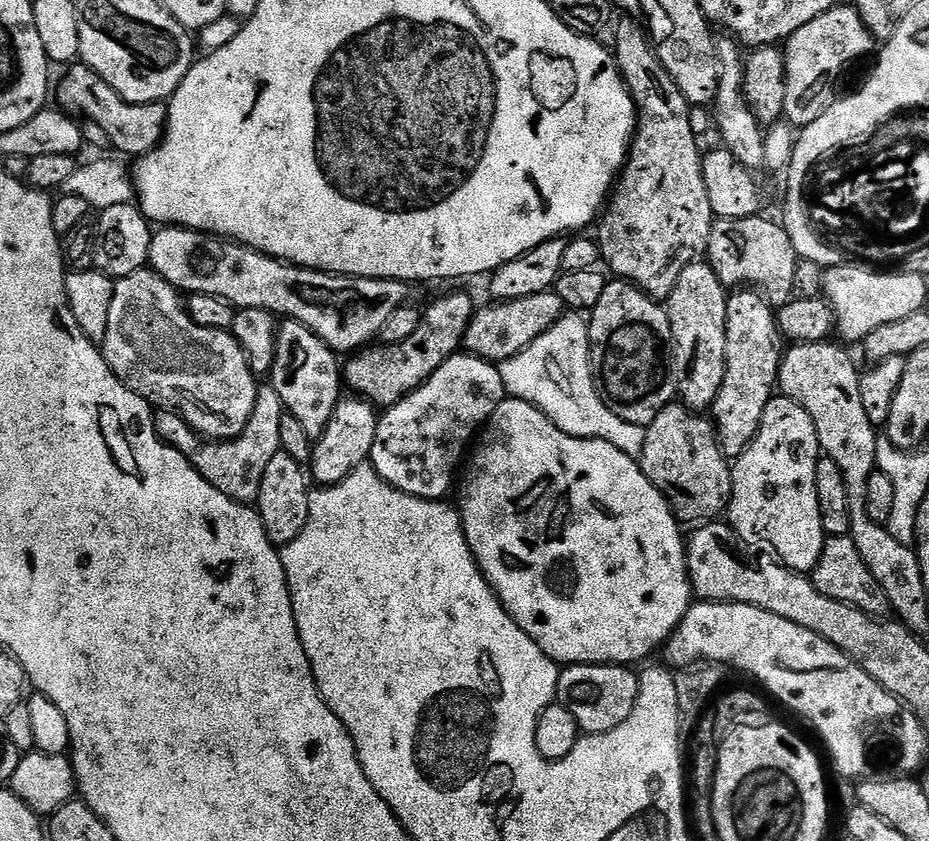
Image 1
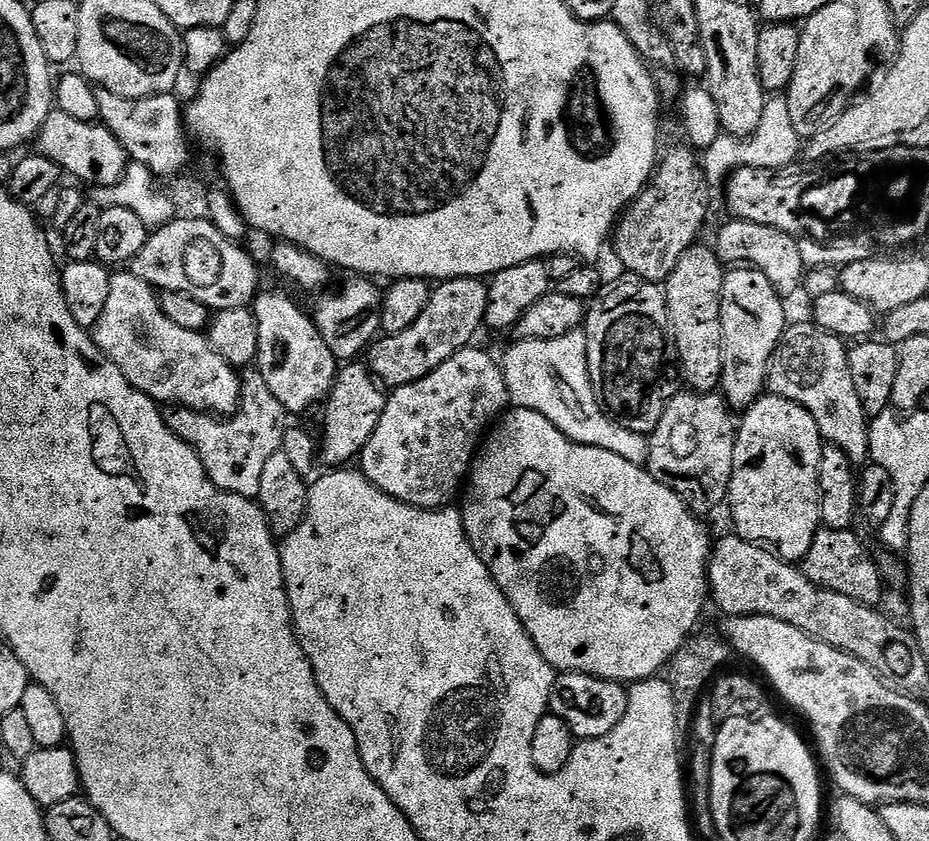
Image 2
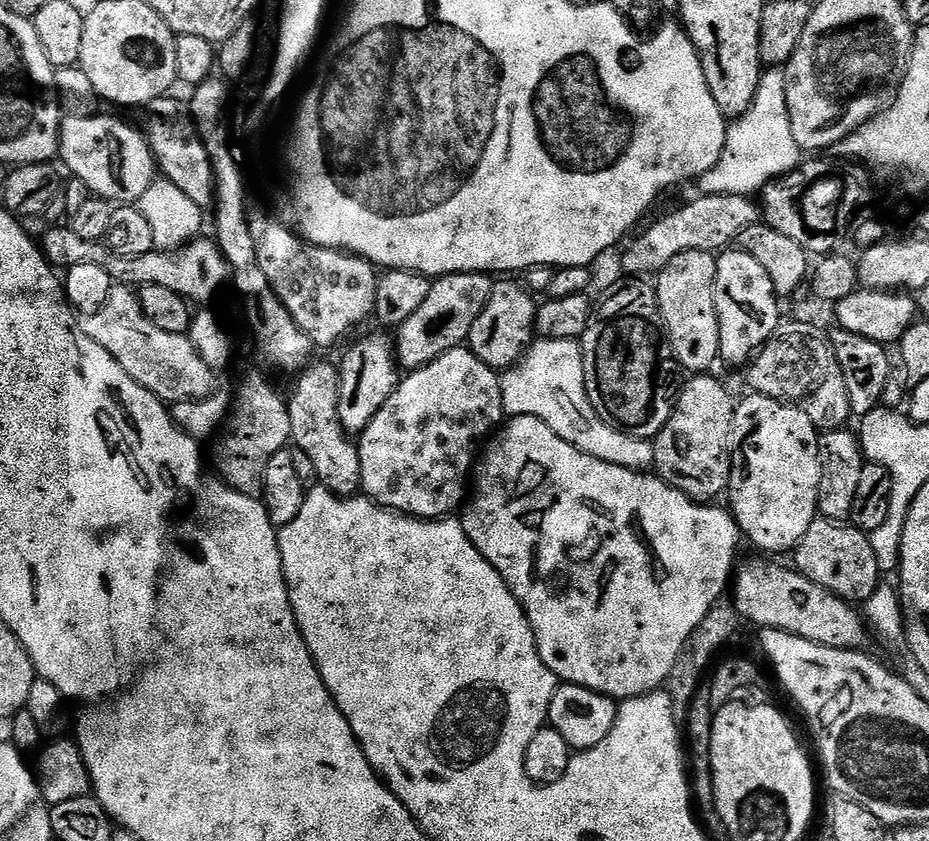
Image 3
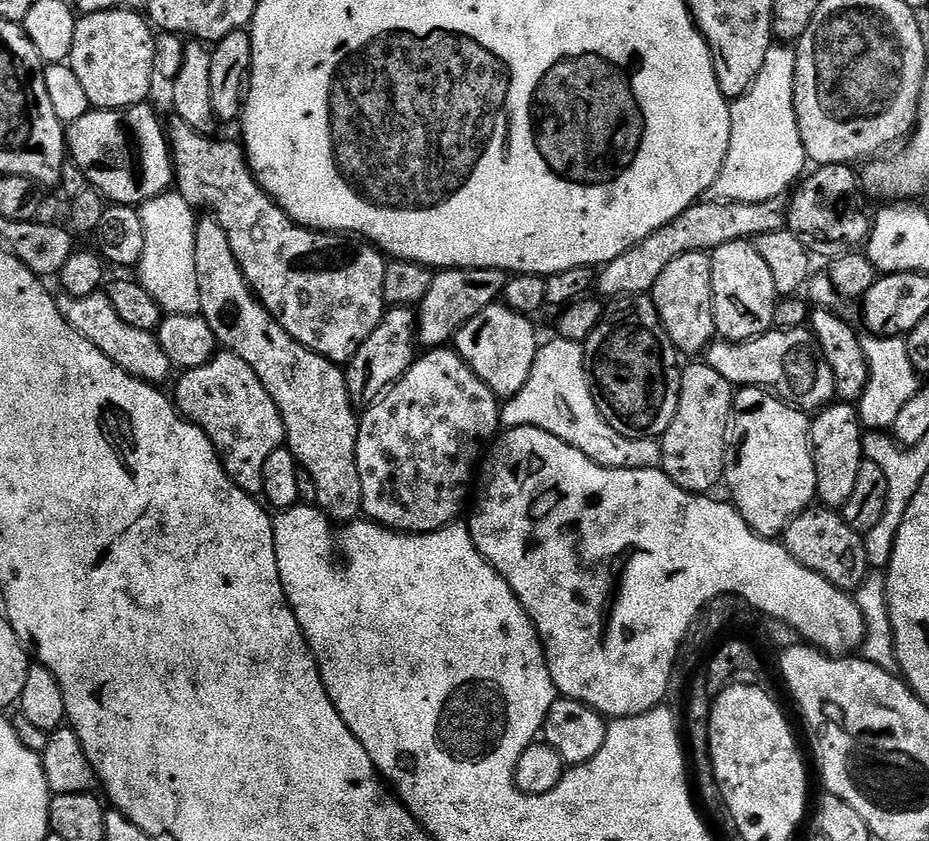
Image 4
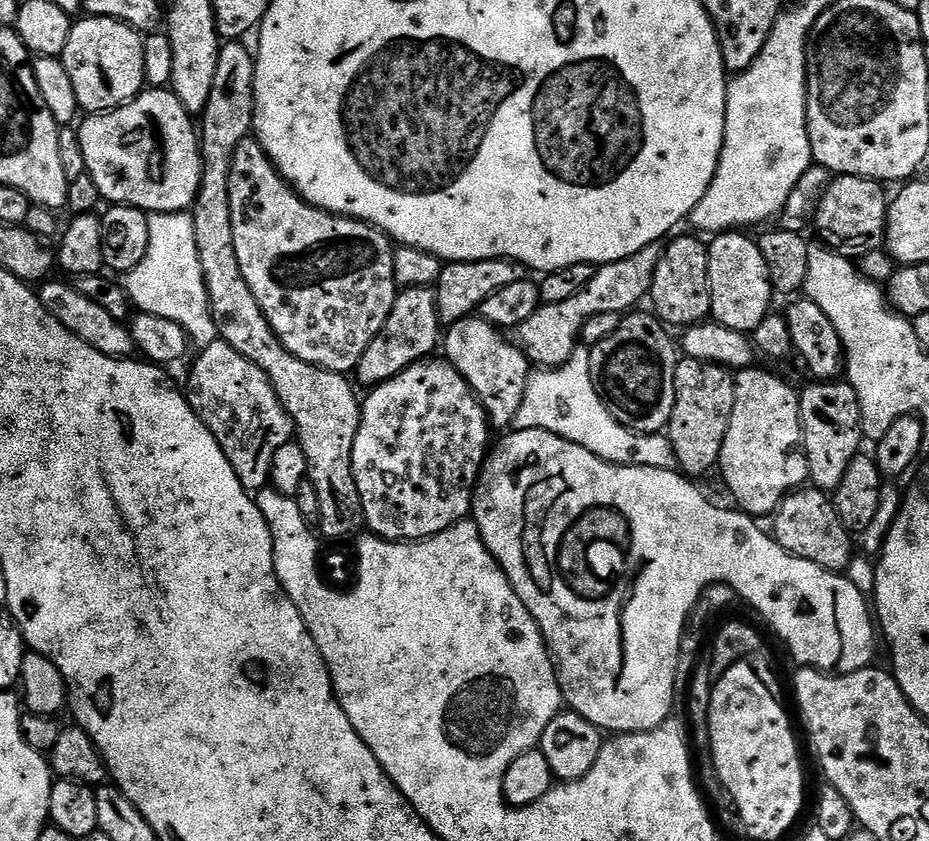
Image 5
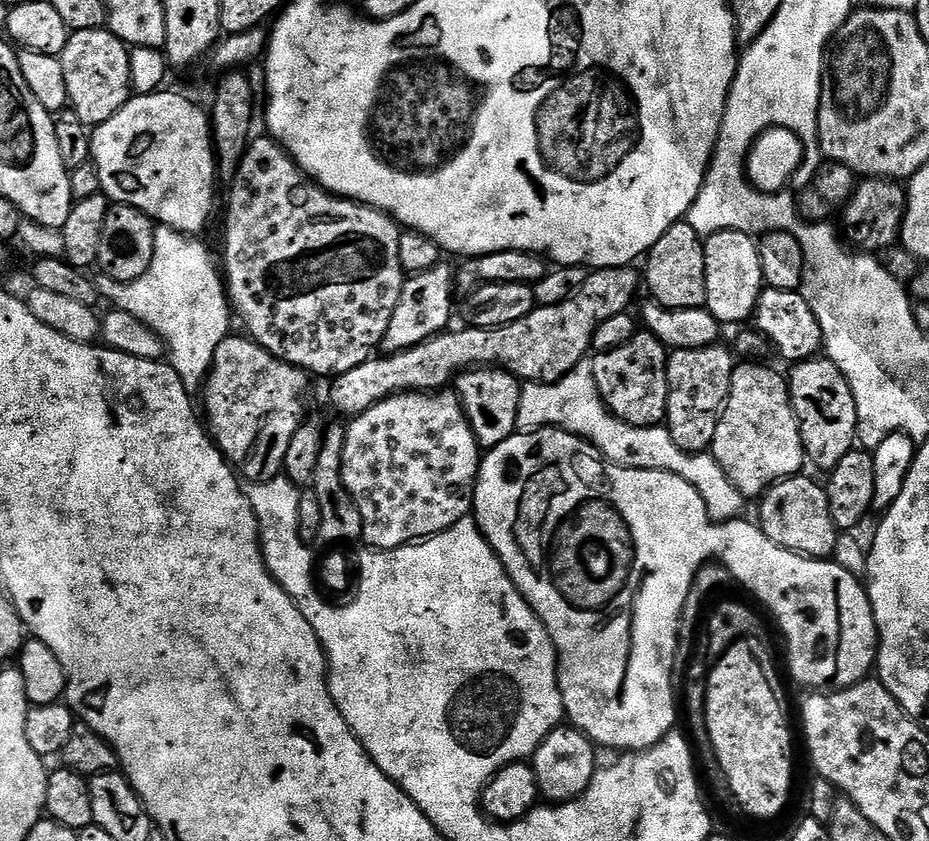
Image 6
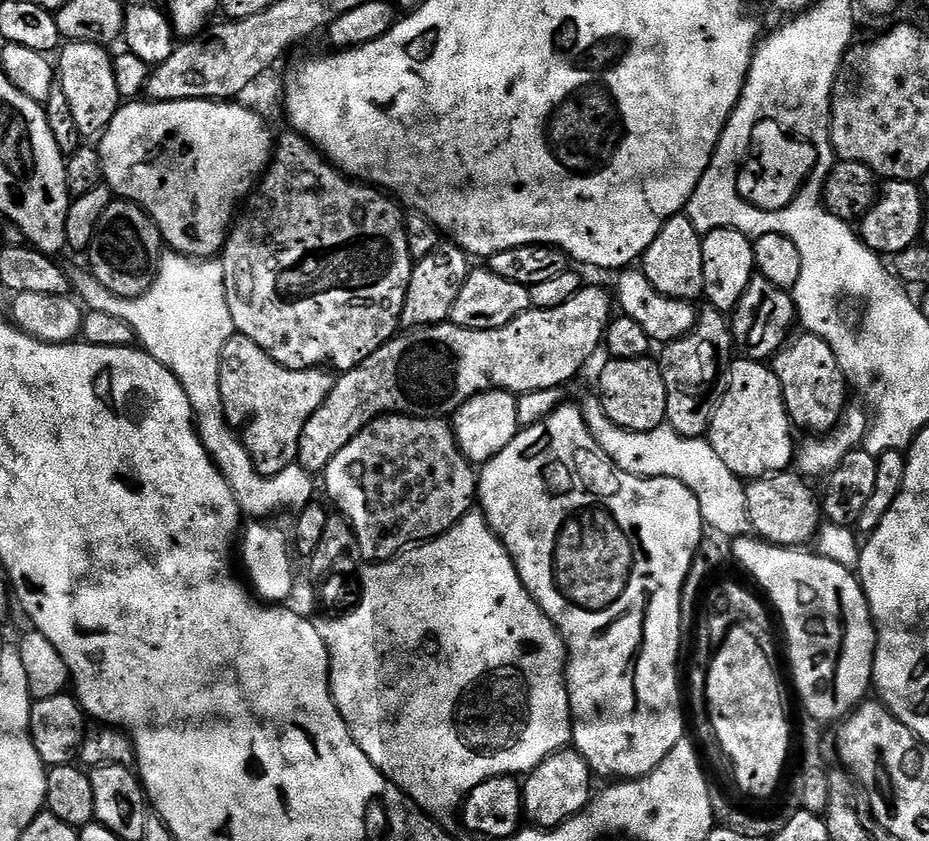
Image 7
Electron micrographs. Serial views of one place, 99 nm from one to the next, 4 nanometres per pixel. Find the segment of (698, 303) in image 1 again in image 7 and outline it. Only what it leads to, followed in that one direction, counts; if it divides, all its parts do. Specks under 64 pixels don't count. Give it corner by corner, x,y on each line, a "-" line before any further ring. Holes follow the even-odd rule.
687,214
672,216
664,221
662,230
654,242
644,252
642,271
658,290
658,294
666,294
666,298
675,300
699,301
704,295
704,275
702,274
702,234
690,222

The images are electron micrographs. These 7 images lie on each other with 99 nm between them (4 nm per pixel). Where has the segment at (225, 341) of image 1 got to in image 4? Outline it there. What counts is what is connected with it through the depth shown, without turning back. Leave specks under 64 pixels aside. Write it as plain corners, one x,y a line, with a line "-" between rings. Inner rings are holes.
103,291
90,294
86,298
64,294
57,299
56,305
62,318
66,318
66,322
70,322
70,326
74,326
74,330
78,330
82,338
86,338
86,342
98,346
98,350
102,350
102,354
106,354
110,362
147,384
163,385
170,365
155,332
137,330
135,326
122,322
122,318
118,318
118,314
114,312
114,306
110,306
110,298

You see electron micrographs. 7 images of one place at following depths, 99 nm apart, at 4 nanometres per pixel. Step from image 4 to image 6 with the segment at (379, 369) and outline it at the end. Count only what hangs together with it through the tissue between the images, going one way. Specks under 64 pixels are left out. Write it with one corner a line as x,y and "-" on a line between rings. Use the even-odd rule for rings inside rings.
448,262
434,266
434,270
409,275
402,286
398,306
394,306
394,318
390,318
390,326
386,326
383,351
388,354
405,352
445,331
451,325
448,323
452,320
452,296
455,292
454,268

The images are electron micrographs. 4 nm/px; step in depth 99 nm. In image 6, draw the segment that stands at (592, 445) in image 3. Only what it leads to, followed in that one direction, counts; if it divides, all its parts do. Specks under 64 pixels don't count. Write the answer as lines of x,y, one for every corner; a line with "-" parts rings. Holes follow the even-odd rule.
585,358
560,380
552,384
528,382
520,389
518,402
517,429
535,430
538,428
560,428
595,446
604,459
611,464
634,470
658,470
669,472
694,486
703,500
708,502
710,518
717,522
735,520
741,515
740,491
733,486
730,478
722,470
722,466
708,452
687,452
670,438
667,427
635,428
624,420
618,419
609,412
596,389
592,360

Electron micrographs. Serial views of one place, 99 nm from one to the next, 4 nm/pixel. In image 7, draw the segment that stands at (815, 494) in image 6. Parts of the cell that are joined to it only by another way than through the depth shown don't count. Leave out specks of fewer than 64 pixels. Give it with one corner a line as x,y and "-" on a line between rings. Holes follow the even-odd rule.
795,471
777,472
775,476
761,476
743,489
746,494
746,510
750,518
752,532
765,544
775,544
778,548
799,549
803,540
811,541
820,531
822,523
822,500
808,489
809,481

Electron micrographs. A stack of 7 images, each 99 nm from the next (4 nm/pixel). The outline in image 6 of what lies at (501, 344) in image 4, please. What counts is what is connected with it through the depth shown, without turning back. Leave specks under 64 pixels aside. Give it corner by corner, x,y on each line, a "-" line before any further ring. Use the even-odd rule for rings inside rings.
477,366
457,375
454,381
455,391
464,405
470,426
476,435
481,449
497,448
502,442
517,435
518,402
520,401
521,381
517,380
507,368
495,366

